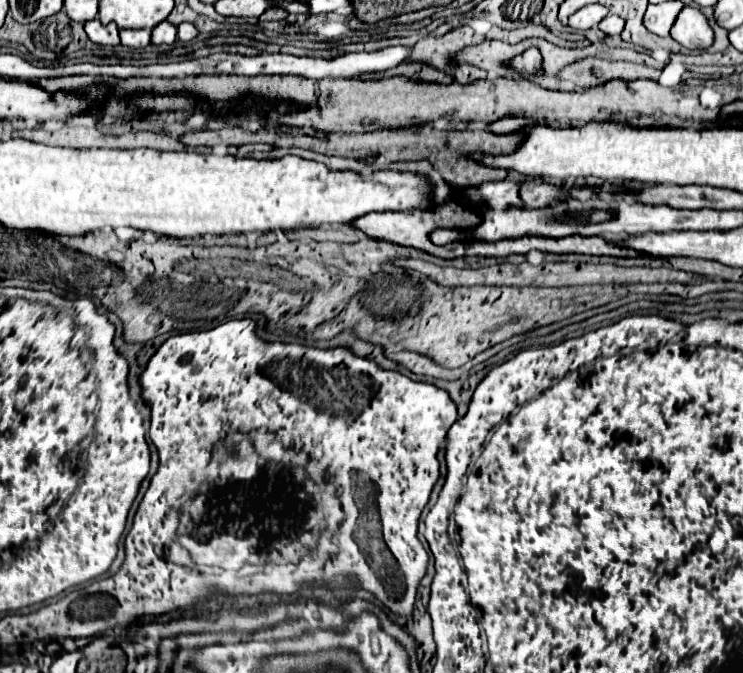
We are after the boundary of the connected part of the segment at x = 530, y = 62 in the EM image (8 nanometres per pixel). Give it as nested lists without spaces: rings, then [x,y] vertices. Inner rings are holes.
[[[530,48],[530,50],[526,50],[522,56],[514,58],[514,60],[512,60],[512,66],[514,66],[516,70],[520,70],[520,72],[534,74],[534,72],[540,70],[540,62],[542,62],[542,58],[540,58],[538,48]]]

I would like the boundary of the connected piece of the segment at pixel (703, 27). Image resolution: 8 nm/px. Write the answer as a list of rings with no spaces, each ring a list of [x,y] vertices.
[[[684,6],[672,26],[672,38],[690,50],[704,50],[712,46],[714,32],[706,16],[690,6]]]

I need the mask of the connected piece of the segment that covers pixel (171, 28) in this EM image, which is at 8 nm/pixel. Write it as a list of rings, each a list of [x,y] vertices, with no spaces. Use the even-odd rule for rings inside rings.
[[[164,22],[164,24],[158,24],[154,30],[152,30],[152,44],[174,44],[178,40],[178,30],[174,24],[170,22]]]

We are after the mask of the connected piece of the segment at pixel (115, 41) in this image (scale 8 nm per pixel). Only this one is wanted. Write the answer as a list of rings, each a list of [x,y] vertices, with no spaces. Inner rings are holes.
[[[90,20],[90,22],[84,24],[84,28],[86,28],[88,38],[94,44],[100,44],[100,46],[118,46],[120,44],[120,36],[118,36],[116,24],[104,26],[100,20]]]

